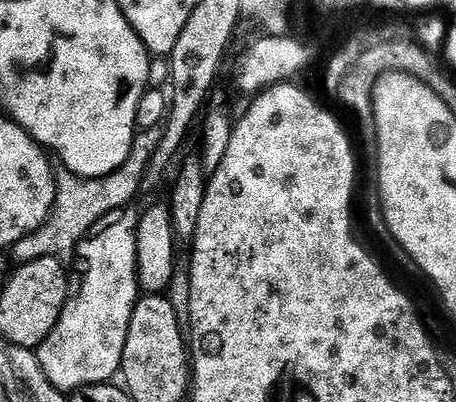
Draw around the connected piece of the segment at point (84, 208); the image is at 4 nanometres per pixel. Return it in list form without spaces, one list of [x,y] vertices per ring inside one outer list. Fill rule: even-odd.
[[[56,162],[52,165],[52,173],[56,176],[56,206],[54,215],[50,220],[52,236],[40,234],[35,237],[34,243],[36,243],[37,249],[35,251],[37,253],[75,253],[77,244],[105,219],[103,216],[107,212],[113,211],[112,213],[115,213],[117,210],[133,203],[133,200],[128,196],[128,192],[132,192],[132,188],[141,191],[141,188],[136,184],[136,180],[112,180],[109,176],[104,177],[108,184],[103,184],[100,179],[89,180],[87,178],[81,184],[76,184],[76,180],[72,180],[72,174],[68,176],[69,172],[69,168],[62,163]]]

